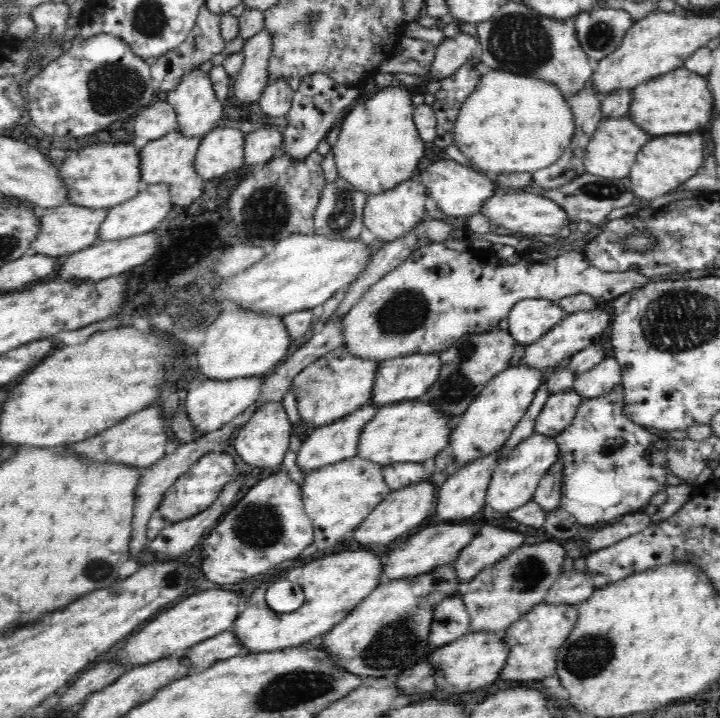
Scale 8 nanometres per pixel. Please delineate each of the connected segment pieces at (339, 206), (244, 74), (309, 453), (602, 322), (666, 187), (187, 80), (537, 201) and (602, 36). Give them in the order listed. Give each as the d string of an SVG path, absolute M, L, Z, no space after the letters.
M339 174L332 184L326 184L322 192L322 197L316 212L314 212L315 234L326 238L345 238L346 240L356 240L362 236L364 230L364 204L367 195L356 188L348 185L339 178Z
M262 28L258 34L254 34L252 38L248 38L241 50L244 53L244 64L240 69L240 72L236 75L234 83L232 84L232 90L236 100L246 104L252 104L256 100L260 100L266 84L269 80L269 58L271 55L271 36L270 33Z
M370 400L365 406L362 406L354 412L350 412L348 416L332 422L332 424L324 424L314 430L306 436L306 439L302 441L300 449L297 451L297 464L303 474L310 474L312 470L318 470L322 466L328 466L328 464L336 464L352 458L357 452L357 446L359 441L360 431L365 427L366 423L369 423L373 419L373 416L378 412L380 407L376 407L372 400Z
M597 306L592 310L578 310L578 312L563 318L542 338L535 340L532 344L525 345L524 357L521 362L532 368L548 369L554 367L560 364L564 358L570 359L571 356L591 345L596 338L599 339L602 332L611 326L612 318L606 310Z
M698 132L682 134L682 136L650 138L642 151L638 152L637 160L632 165L629 174L632 191L637 198L648 201L662 197L699 172L702 162L704 162L704 140L702 140L702 134Z
M199 68L186 72L178 82L178 86L167 93L166 100L174 107L177 114L176 128L186 138L203 139L218 128L217 123L222 119L224 104L217 99L209 73L204 73Z
M531 189L525 191L503 191L494 194L483 204L481 213L489 220L489 224L505 228L509 231L522 232L530 236L541 234L542 236L553 235L563 228L566 220L566 213L553 200L537 195Z
M622 8L580 11L574 18L575 33L581 47L594 60L602 60L622 42L634 20Z

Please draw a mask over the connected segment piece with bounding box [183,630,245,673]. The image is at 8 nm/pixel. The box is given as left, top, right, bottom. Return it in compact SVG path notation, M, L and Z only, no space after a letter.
M226 630L195 644L183 653L183 660L190 672L202 673L202 670L210 668L212 664L244 654L244 648L239 643L238 637L234 636L233 630Z

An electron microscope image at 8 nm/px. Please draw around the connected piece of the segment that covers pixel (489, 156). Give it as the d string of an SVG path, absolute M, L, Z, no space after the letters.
M486 69L476 90L463 100L458 120L454 124L454 144L481 173L510 174L510 172L536 172L560 159L574 137L574 115L562 93L547 80L534 80L516 76L513 72Z

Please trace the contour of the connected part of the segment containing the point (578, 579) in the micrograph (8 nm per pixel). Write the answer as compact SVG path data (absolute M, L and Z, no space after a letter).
M570 566L550 584L543 602L556 606L574 606L574 609L578 610L580 604L590 598L595 590L593 580L587 573L587 567L583 571L577 571Z

